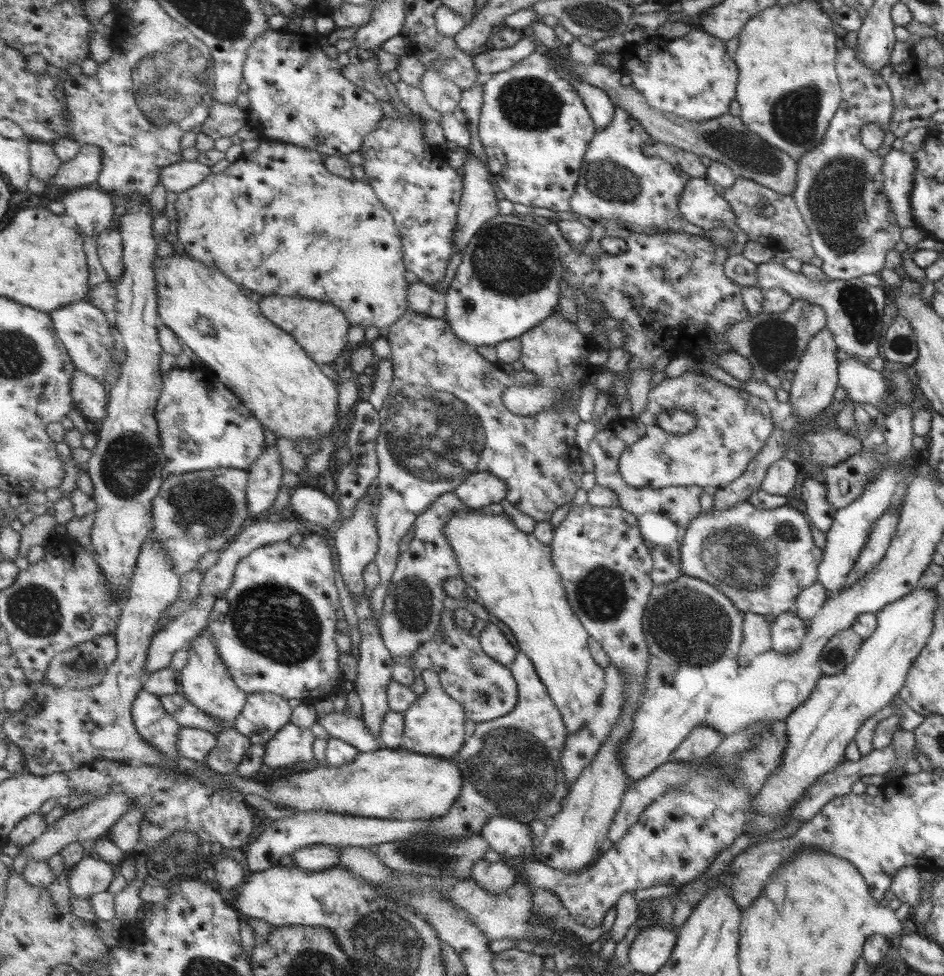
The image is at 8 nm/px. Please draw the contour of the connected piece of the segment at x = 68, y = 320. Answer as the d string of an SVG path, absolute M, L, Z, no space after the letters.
M88 300L65 305L50 313L61 342L68 348L76 368L89 374L101 383L105 383L108 368L114 366L114 344L120 343L118 332L114 332L114 324L109 322L103 310L93 306Z

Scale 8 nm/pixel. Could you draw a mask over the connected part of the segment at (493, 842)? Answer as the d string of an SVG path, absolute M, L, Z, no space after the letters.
M493 817L482 828L480 834L499 856L521 862L525 854L533 854L533 839L529 825L515 819Z

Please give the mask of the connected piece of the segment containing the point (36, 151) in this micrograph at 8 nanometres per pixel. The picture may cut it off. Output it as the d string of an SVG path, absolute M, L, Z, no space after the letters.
M29 142L32 172L35 178L51 185L59 168L64 164L59 160L52 144L45 142Z

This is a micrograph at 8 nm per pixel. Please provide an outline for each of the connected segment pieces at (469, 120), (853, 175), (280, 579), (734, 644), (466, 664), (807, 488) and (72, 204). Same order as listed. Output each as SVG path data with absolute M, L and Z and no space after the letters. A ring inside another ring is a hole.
M480 75L480 82L473 88L463 88L463 99L455 111L458 122L473 134L473 152L479 156L481 161L487 163L487 155L481 142L479 132L479 119L483 109L484 90L483 85L490 79L489 75Z
M845 41L838 44L835 72L839 81L840 104L825 130L823 140L797 160L797 182L790 195L807 227L811 249L815 256L822 260L820 269L826 276L824 280L849 280L881 270L885 266L886 253L893 250L895 244L900 241L902 228L896 223L891 207L882 193L883 174L880 172L883 155L890 152L891 144L895 140L888 130L893 112L890 90L877 70L869 70L856 59L853 46ZM867 123L878 124L885 135L877 150L866 150L860 144L859 131Z
M317 533L303 536L302 543L298 547L290 544L288 540L273 542L254 550L249 556L242 558L242 561L236 566L233 585L223 598L217 599L208 629L215 636L215 644L217 644L223 660L227 660L232 667L232 677L236 680L237 686L241 690L247 693L273 692L287 700L299 698L305 704L316 704L323 698L336 697L340 694L343 676L340 672L339 658L341 658L342 653L339 652L339 646L335 644L335 634L337 634L337 622L339 622L337 610L342 607L339 592L337 592L337 586L335 586L335 564L333 564L333 554L331 554L329 542L330 536L323 536Z
M683 575L672 583L653 588L644 617L645 641L651 652L646 691L635 713L632 735L620 746L624 754L624 769L630 778L629 785L671 761L680 744L697 729L697 718L705 716L709 704L713 704L713 700L717 700L717 696L721 696L721 692L725 692L725 688L737 680L737 672L741 672L742 665L739 656L741 644L744 643L745 614L733 606L733 602L717 586L701 579Z
M445 599L445 618L435 638L411 656L410 667L415 673L415 682L410 686L417 694L423 695L427 690L422 676L423 671L435 671L439 673L444 689L455 699L460 701L467 713L467 718L475 724L485 723L501 719L511 713L517 706L520 691L513 676L512 669L495 661L484 652L481 645L481 633L488 627L491 614L482 604L473 599ZM463 608L469 610L475 616L473 627L473 648L463 641L463 634L457 631L455 624L455 612Z
M805 475L801 482L801 500L805 501L807 520L811 522L819 532L827 532L831 526L832 515L836 511L825 498L826 488L824 484L815 478L815 475Z
M94 185L69 190L62 202L65 214L74 219L85 238L85 252L89 260L98 259L97 242L99 236L115 221L116 199Z

